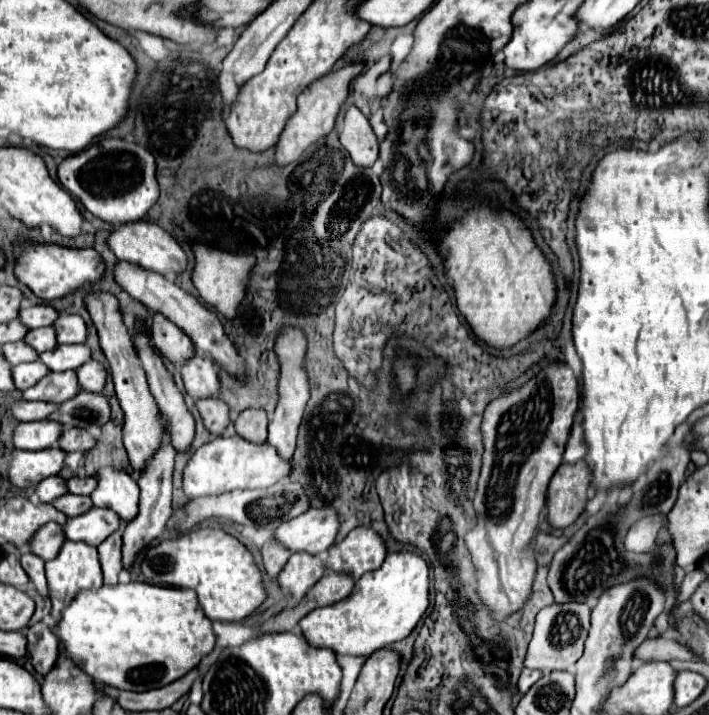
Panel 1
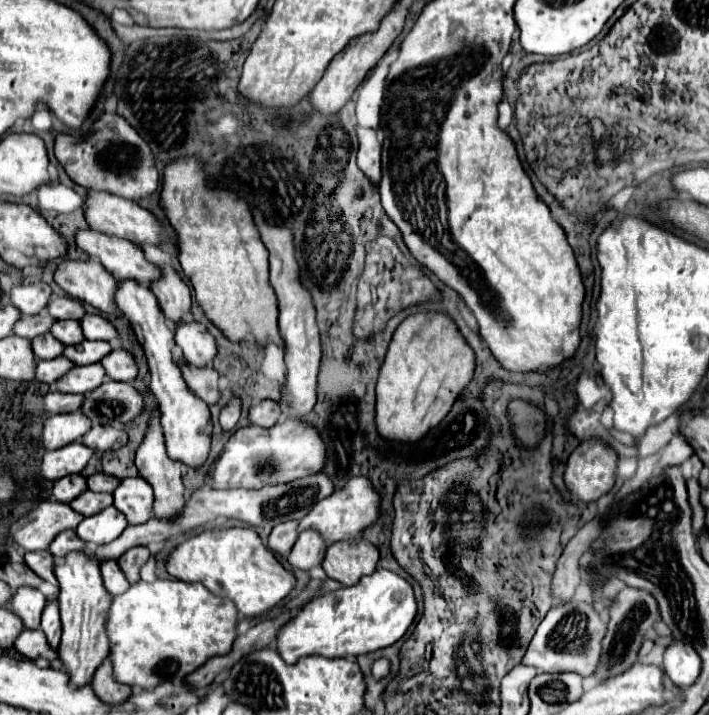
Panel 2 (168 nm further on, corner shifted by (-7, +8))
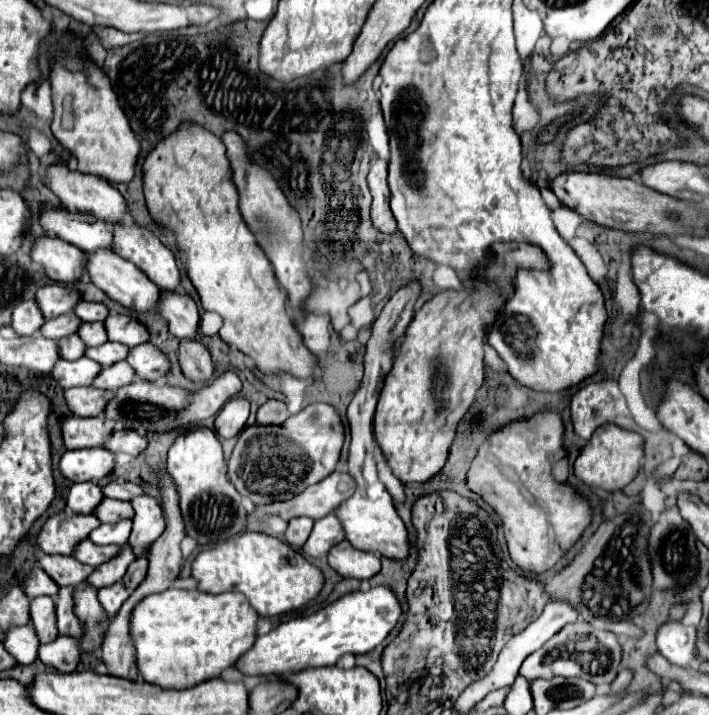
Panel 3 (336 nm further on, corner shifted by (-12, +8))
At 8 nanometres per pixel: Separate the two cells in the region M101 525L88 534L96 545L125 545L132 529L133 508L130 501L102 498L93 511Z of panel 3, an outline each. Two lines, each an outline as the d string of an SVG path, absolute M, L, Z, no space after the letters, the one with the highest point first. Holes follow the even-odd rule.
M104 497L93 511L93 514L96 515L101 524L117 523L121 520L132 520L133 508L130 501Z
M131 519L117 521L117 523L101 524L88 534L96 545L125 545L132 529Z

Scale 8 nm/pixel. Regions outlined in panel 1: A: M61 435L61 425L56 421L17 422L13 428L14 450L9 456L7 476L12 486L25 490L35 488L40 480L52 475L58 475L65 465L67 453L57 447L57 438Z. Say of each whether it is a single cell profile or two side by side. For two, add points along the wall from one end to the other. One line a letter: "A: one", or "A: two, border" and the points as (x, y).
A: two, border (56, 446), (47, 446), (38, 450), (14, 448)

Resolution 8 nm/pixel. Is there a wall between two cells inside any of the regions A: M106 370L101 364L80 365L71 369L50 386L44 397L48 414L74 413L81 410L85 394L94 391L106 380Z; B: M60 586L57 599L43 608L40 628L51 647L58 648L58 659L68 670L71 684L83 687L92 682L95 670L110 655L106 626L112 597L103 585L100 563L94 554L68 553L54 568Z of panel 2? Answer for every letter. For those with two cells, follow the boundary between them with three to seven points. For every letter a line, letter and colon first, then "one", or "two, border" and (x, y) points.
A: two, border (50, 391), (60, 390), (62, 392), (84, 394)
B: two, border (57, 599), (61, 623), (61, 636), (58, 647)

